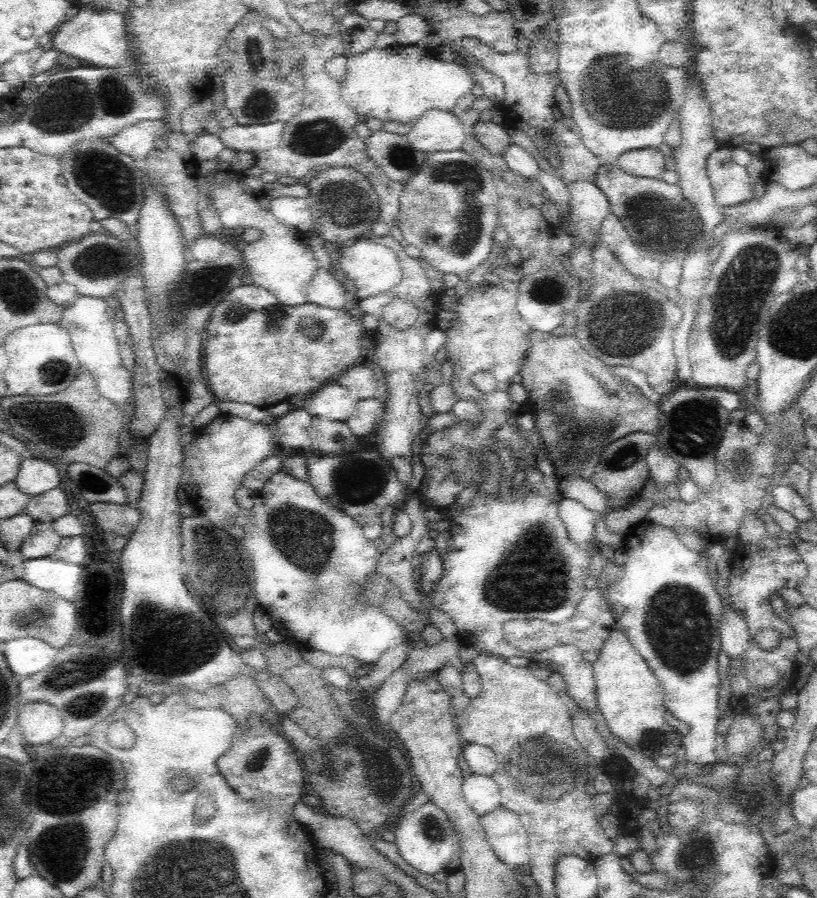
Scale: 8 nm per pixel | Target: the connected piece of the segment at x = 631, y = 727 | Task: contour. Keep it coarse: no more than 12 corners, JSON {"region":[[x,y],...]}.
{"region":[[620,628],[593,662],[610,732],[651,760],[680,753],[664,690]]}

